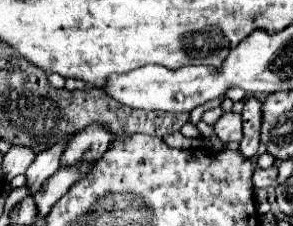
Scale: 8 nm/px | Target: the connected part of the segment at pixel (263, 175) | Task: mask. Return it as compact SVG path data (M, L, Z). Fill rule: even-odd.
M271 166L267 170L261 170L261 168L255 168L255 176L253 176L253 188L259 190L259 188L267 188L275 182L277 178L277 168Z

